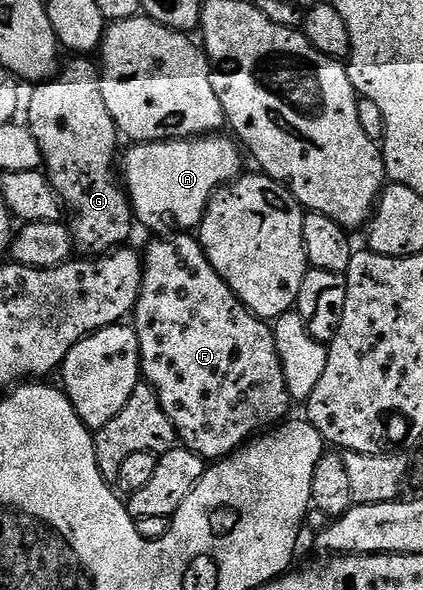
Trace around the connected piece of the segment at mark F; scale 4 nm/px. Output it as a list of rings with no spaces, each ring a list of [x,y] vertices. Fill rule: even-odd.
[[[171,232],[166,236],[156,237],[154,240],[156,242],[148,244],[147,254],[145,250],[141,258],[143,287],[133,311],[133,325],[139,345],[141,378],[146,385],[155,389],[157,400],[161,404],[165,416],[169,416],[178,441],[204,460],[222,460],[234,454],[240,446],[256,437],[260,432],[282,423],[290,415],[287,413],[293,409],[293,403],[285,384],[285,374],[281,368],[281,360],[277,356],[277,344],[273,340],[271,326],[264,319],[249,312],[249,308],[245,308],[245,304],[241,304],[241,300],[237,300],[237,296],[231,291],[229,284],[225,284],[225,280],[221,280],[221,276],[217,276],[213,264],[209,264],[209,260],[205,256],[198,237],[187,232]]]

